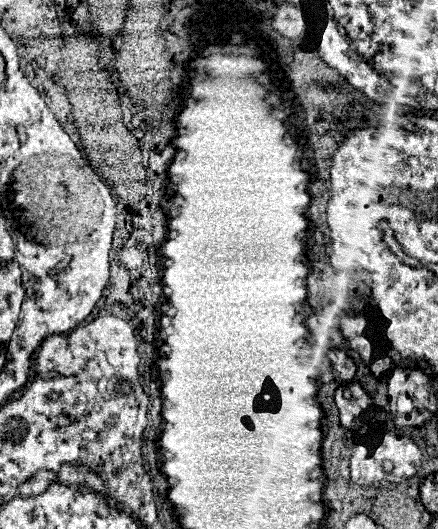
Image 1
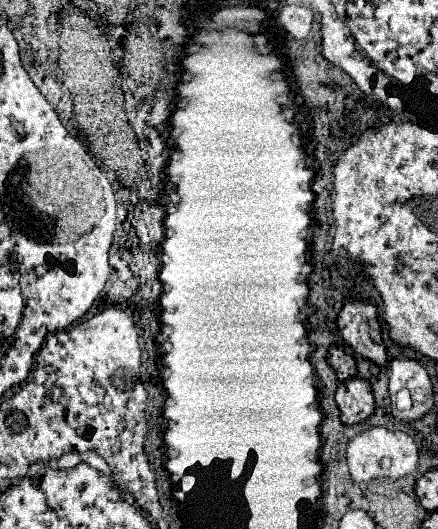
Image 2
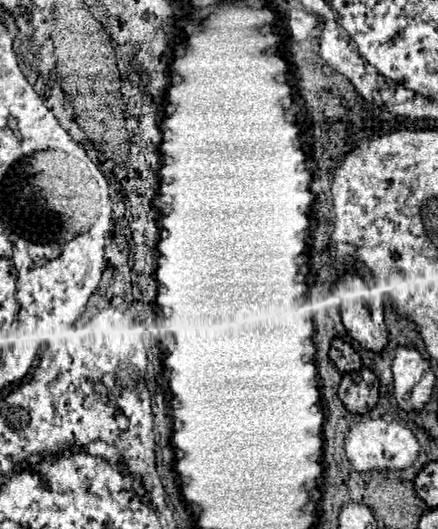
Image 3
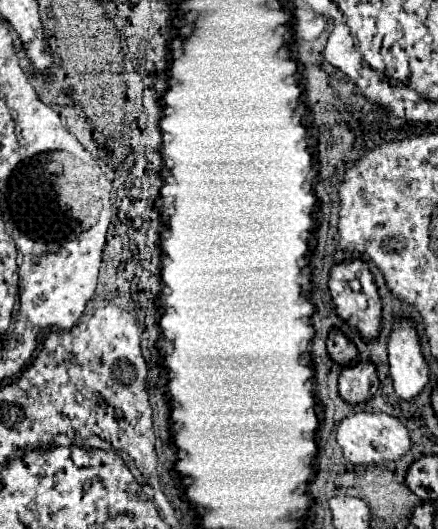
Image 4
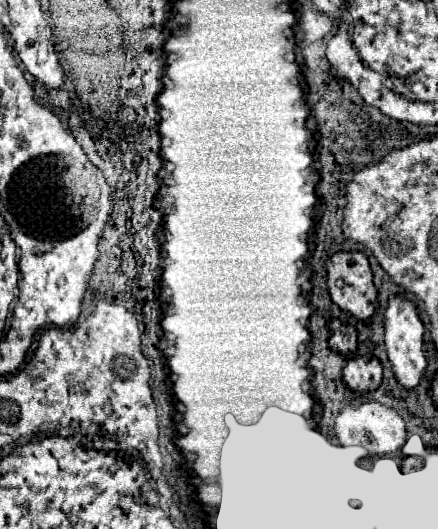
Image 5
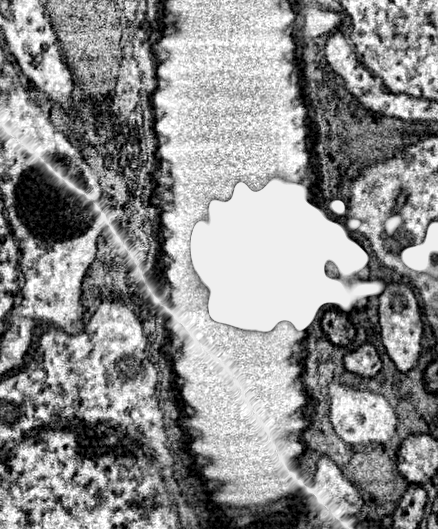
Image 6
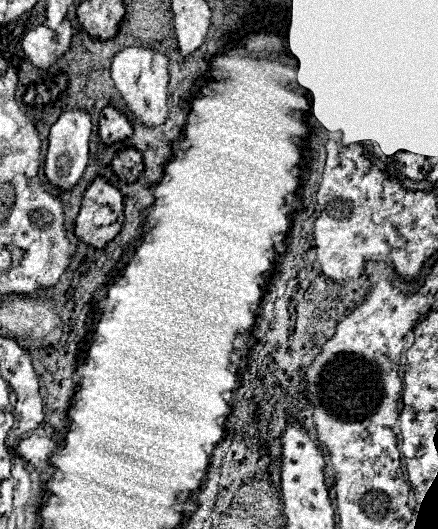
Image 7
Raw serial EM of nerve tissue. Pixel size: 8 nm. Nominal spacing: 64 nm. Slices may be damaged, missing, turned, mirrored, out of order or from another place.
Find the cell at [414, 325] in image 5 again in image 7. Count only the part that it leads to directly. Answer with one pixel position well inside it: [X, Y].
[65, 160]

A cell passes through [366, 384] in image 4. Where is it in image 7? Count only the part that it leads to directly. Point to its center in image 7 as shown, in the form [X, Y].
[114, 126]

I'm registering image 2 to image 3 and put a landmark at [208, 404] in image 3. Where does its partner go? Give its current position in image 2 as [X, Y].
[205, 404]

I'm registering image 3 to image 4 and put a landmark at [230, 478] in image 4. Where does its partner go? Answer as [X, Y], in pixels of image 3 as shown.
[233, 478]

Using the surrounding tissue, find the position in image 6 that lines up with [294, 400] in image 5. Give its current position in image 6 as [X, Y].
[291, 397]

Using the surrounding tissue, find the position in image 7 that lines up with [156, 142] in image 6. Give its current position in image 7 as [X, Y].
[231, 398]

